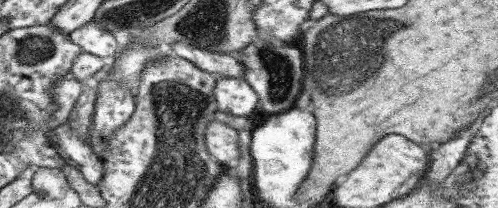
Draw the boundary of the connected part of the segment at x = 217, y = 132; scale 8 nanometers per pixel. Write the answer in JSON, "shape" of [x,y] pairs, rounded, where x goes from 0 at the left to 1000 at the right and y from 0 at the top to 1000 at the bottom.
{"shape":[[[422,582],[412,615],[416,726],[446,793],[470,803],[482,760],[480,654],[470,615],[442,582]]]}

